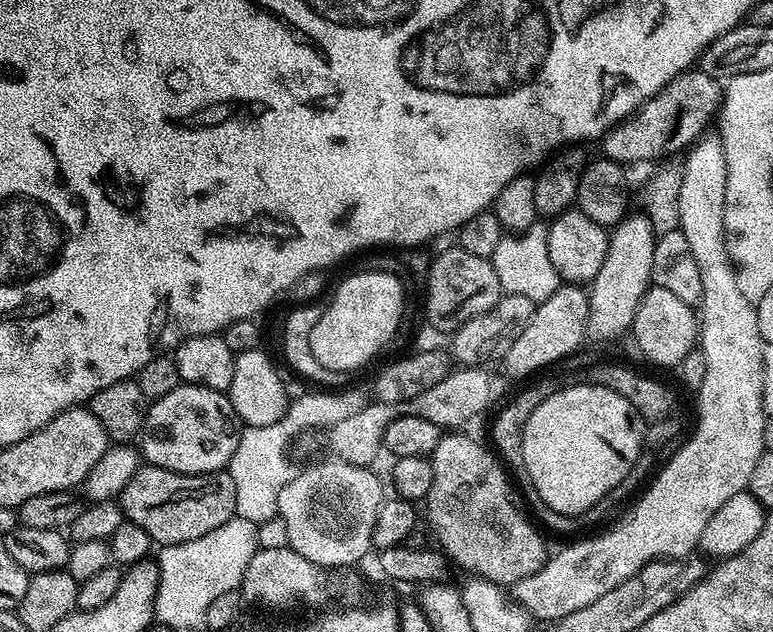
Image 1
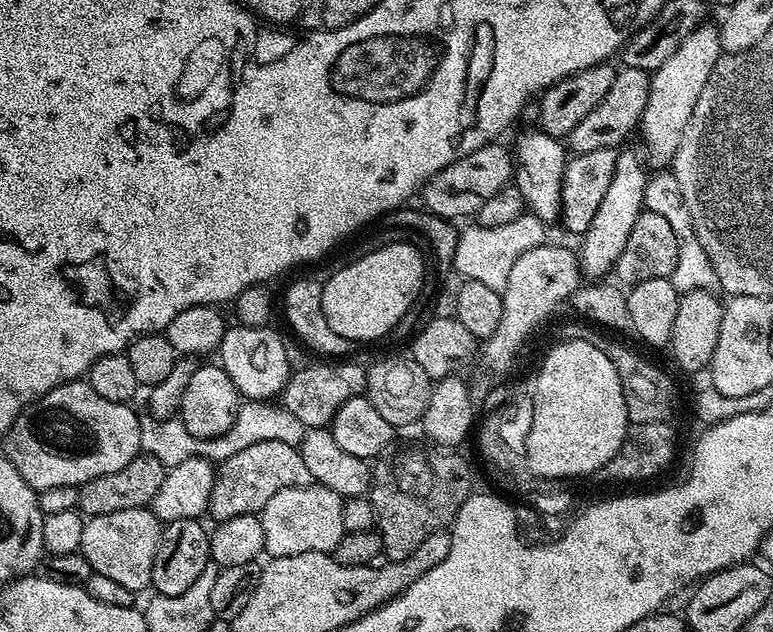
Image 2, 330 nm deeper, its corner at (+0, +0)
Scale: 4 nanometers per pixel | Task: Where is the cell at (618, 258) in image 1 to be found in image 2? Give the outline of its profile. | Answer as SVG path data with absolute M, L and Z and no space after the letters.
M705 22L698 25L678 46L678 50L674 50L674 54L670 54L670 58L666 58L666 62L651 73L650 94L638 125L649 157L657 156L667 161L676 153L678 142L686 130L686 122L690 122L690 114L694 112L694 102L698 102L698 94L702 94L702 86L706 78L710 78L710 70L714 70L716 59L721 54L719 27Z

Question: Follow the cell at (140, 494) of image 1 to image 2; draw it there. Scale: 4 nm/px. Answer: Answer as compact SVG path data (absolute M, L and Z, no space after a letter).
M259 440L254 442L254 446L246 446L246 450L238 450L238 454L226 458L216 468L216 481L210 494L207 515L213 516L216 522L239 516L255 516L264 509L266 502L270 502L270 498L274 498L274 494L278 494L278 490L305 488L310 483L313 483L312 475L306 462L302 462L302 454L297 445L277 440Z

